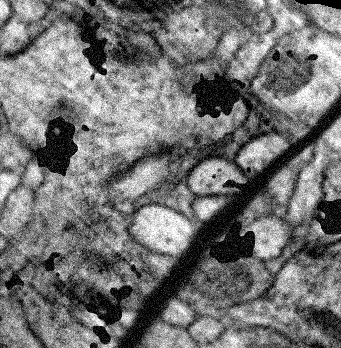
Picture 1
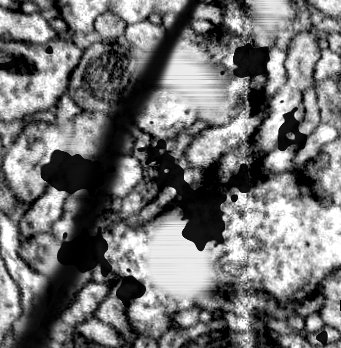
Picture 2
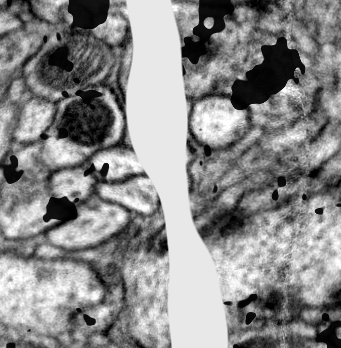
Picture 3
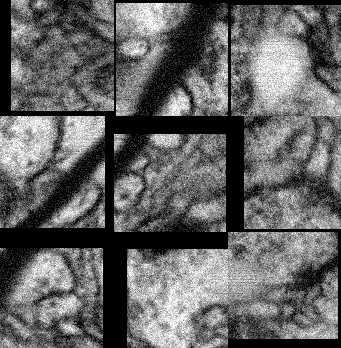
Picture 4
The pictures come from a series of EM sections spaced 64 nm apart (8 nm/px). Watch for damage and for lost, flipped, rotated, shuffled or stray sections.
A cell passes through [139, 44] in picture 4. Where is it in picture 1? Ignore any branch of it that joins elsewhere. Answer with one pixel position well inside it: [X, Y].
[204, 329]

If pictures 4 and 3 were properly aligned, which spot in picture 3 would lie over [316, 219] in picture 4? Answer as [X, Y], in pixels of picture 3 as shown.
[340, 226]

